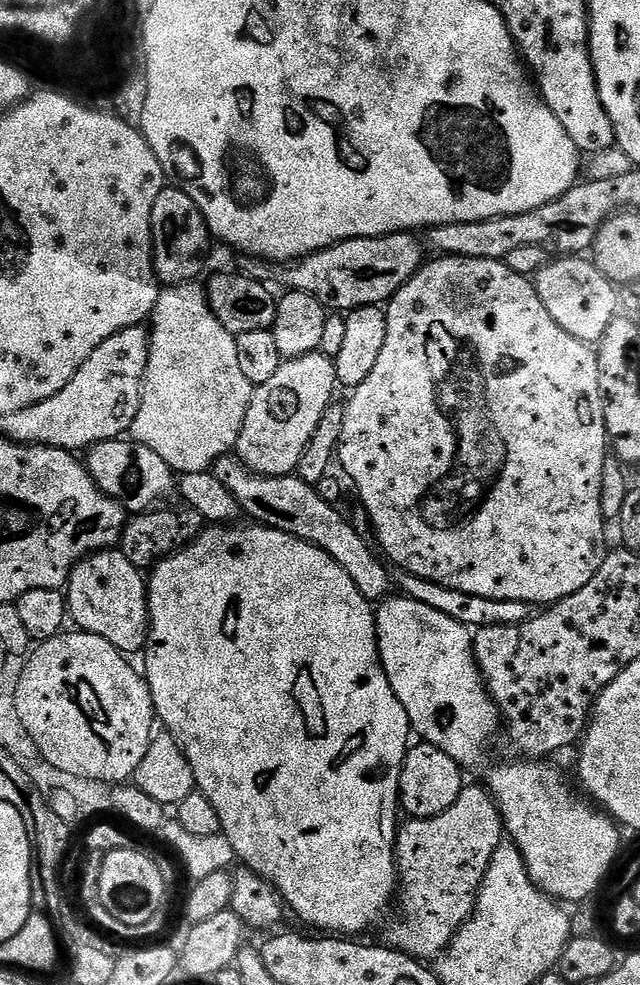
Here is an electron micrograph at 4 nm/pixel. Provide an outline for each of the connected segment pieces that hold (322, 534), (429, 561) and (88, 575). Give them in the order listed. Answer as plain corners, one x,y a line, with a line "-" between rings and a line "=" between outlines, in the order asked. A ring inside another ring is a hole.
229,454
218,458
210,469
226,490
240,503
241,513
257,524
264,524
274,530
282,530
286,534
294,534
330,554
350,579
354,586
362,590
364,597
370,602
383,602
393,595
394,585
389,567
375,551
371,552
369,541
362,538
359,527
351,524
339,511
337,505
326,502
317,494
315,487
302,482
299,476
260,476
252,472
241,462
240,457
=
461,256
432,259
421,266
414,278
399,288
386,305
386,343
382,346
378,363
362,386
351,389
349,396
352,397
344,404
339,467
340,464
344,467
364,503
367,523
371,525
375,543
380,543
379,551
389,561
392,559
395,567
463,594
551,606
582,590
582,586
598,574
598,566
606,555
606,521
601,493
603,462
610,455
610,441
604,425
596,348
566,334
566,330
550,318
546,306
542,306
535,283
529,277
510,270
507,262
=
118,550
93,552
85,556
68,577
68,615
81,632
98,634
110,646
125,654
139,653
148,642
148,586
146,576

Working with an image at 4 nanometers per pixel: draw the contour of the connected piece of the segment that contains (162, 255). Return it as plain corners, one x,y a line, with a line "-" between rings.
165,186
158,194
152,211
152,257
156,267
156,279
161,285
191,284
199,281
200,271
208,260
208,224
202,218
202,210
194,206
194,198
181,188

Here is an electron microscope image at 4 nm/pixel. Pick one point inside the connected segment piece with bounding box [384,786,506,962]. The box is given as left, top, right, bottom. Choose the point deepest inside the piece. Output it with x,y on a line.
440,861

